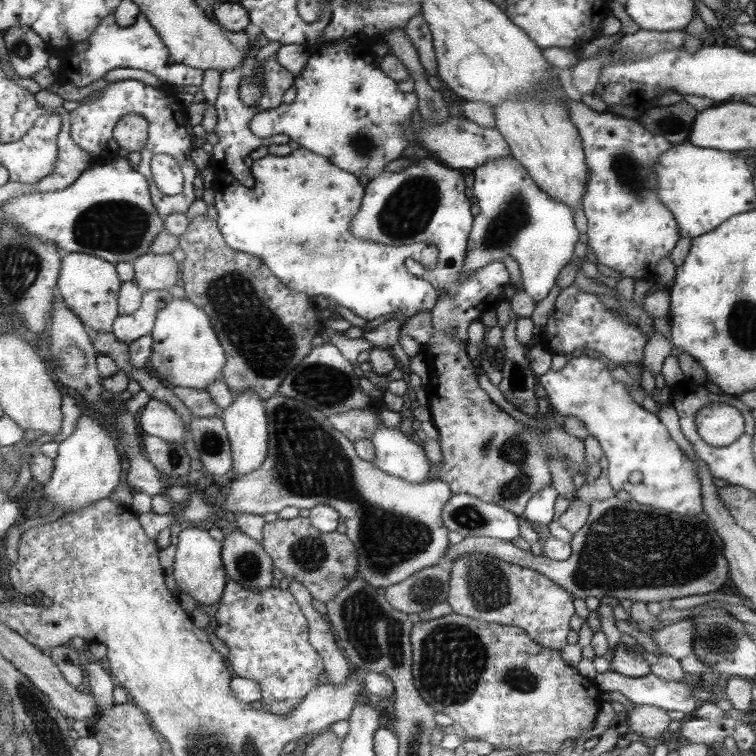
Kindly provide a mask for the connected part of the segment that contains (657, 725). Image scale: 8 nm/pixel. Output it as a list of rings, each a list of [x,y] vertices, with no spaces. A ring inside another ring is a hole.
[[[655,706],[631,708],[627,722],[629,722],[629,730],[633,730],[633,738],[645,742],[657,742],[661,732],[673,726],[667,712]]]

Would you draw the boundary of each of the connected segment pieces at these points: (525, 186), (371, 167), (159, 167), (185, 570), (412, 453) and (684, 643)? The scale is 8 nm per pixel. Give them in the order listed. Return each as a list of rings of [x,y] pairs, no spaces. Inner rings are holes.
[[[497,160],[483,164],[481,168],[475,168],[471,174],[471,196],[477,198],[479,214],[475,216],[475,226],[471,228],[471,240],[467,240],[467,268],[465,270],[481,270],[489,262],[501,262],[507,256],[513,258],[513,262],[519,266],[521,284],[529,298],[533,298],[535,304],[543,302],[547,298],[547,292],[553,284],[557,284],[559,272],[565,268],[565,264],[575,256],[573,246],[577,242],[577,230],[573,226],[571,208],[559,200],[553,200],[547,192],[543,192],[531,174],[517,162],[517,160]]]
[[[349,44],[321,48],[299,74],[295,88],[295,102],[257,114],[249,122],[251,132],[263,140],[287,134],[301,148],[327,156],[339,168],[371,180],[385,172],[389,162],[399,160],[401,150],[409,146],[401,124],[417,108],[417,94],[399,92],[397,84],[379,68],[375,54],[357,54]]]
[[[157,154],[153,160],[153,174],[155,174],[155,182],[165,194],[177,196],[185,192],[185,172],[173,156]]]
[[[187,528],[179,536],[173,576],[175,576],[179,590],[189,594],[201,606],[221,604],[223,594],[227,590],[229,574],[227,574],[227,564],[223,560],[223,546],[225,542],[217,542],[207,530],[199,530],[199,528]]]
[[[381,426],[375,436],[371,438],[377,446],[377,454],[375,454],[375,466],[389,474],[389,476],[395,476],[395,478],[401,478],[401,480],[407,480],[409,484],[421,484],[421,482],[427,482],[429,478],[429,462],[425,458],[425,448],[421,448],[419,444],[411,442],[409,438],[405,438],[397,426]]]
[[[681,620],[671,626],[663,626],[661,630],[651,634],[651,640],[659,654],[671,654],[675,660],[681,660],[689,656],[691,650],[691,640],[693,640],[693,622]]]

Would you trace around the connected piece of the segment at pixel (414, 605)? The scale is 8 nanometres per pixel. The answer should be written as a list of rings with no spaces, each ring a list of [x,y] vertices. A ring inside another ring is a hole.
[[[439,566],[425,568],[411,578],[385,588],[385,602],[405,616],[427,612],[447,600],[449,580],[449,570],[441,570]]]

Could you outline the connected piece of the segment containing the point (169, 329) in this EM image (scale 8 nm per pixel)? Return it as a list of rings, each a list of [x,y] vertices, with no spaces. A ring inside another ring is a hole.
[[[165,298],[165,306],[159,312],[153,336],[155,354],[151,364],[157,368],[159,376],[169,382],[169,386],[207,390],[225,376],[223,368],[227,366],[227,350],[223,348],[223,340],[219,340],[219,332],[215,330],[211,316],[191,300]]]

